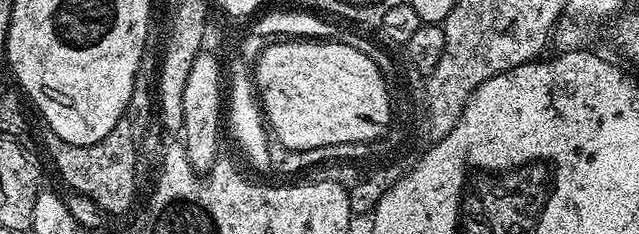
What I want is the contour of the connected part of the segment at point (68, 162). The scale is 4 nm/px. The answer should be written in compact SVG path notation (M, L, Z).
M125 123L114 125L114 129L106 133L102 141L94 141L94 145L70 145L49 130L43 134L44 147L49 157L56 162L56 171L64 178L66 186L85 195L94 206L101 207L108 215L124 215L133 210L128 203L132 194L132 177L130 151L126 151Z

